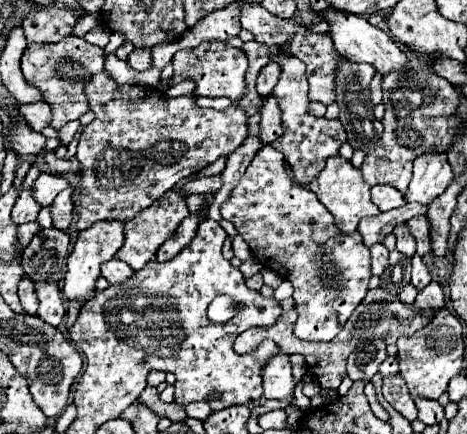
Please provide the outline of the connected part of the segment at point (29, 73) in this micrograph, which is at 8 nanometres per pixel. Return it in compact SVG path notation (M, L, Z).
M68 36L56 44L30 44L22 56L22 74L28 84L36 86L42 100L52 108L52 128L62 128L70 120L78 120L88 112L88 100L82 90L82 82L92 74L104 70L106 54L100 46L88 44L84 38Z

